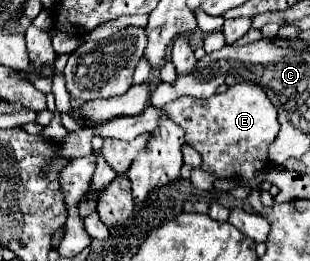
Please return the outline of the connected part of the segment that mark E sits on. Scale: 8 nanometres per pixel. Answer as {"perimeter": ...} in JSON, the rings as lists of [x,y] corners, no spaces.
{"perimeter":[[[241,81],[241,83],[231,85],[225,93],[215,93],[209,99],[179,97],[161,109],[147,105],[147,109],[141,115],[117,117],[109,123],[93,125],[83,131],[73,131],[65,137],[61,145],[63,151],[59,151],[59,155],[67,155],[69,159],[87,155],[89,141],[93,135],[131,141],[145,131],[157,129],[163,115],[167,115],[171,121],[175,121],[177,125],[185,129],[185,143],[197,149],[203,157],[201,169],[217,175],[219,179],[233,179],[233,177],[251,179],[255,173],[259,173],[267,161],[267,147],[275,141],[279,133],[277,111],[273,103],[269,101],[269,97],[265,95],[265,91],[255,83]]]}

